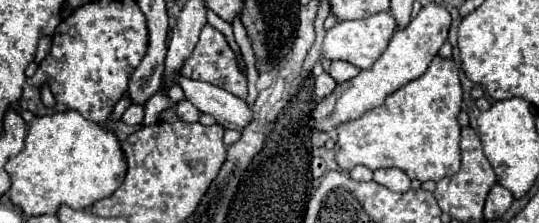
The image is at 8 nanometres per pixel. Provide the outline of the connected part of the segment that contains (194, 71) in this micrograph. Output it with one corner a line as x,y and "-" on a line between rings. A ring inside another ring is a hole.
207,24
203,27
200,33
200,41
196,45
196,49
192,51
192,55
186,59
186,63
182,65
180,73
186,77
186,79
194,79
194,81
206,81
206,83
212,83
216,87
222,87
226,91
230,91
232,95
240,97
240,99
246,99
248,95
248,89
246,89
246,71
240,69
238,65
238,59
236,59
236,53
234,49
228,45
226,37

